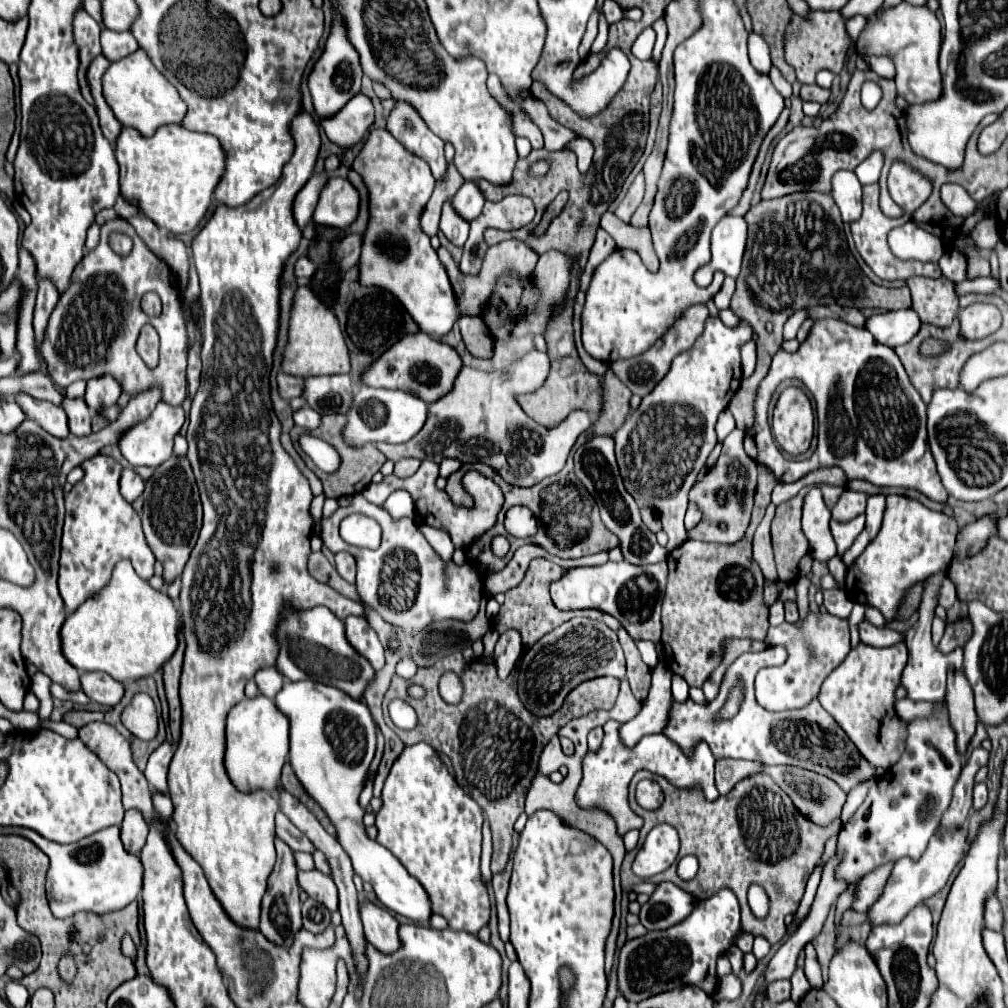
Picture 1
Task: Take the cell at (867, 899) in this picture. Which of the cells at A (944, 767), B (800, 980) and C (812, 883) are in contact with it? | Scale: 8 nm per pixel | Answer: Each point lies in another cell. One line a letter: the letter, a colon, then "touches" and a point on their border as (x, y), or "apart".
A: touches (875, 867)
B: apart
C: apart

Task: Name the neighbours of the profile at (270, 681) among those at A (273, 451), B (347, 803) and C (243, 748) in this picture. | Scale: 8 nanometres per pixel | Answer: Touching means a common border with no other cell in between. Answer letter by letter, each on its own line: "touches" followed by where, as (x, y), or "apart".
A: touches (261, 668)
B: touches (279, 688)
C: touches (265, 696)

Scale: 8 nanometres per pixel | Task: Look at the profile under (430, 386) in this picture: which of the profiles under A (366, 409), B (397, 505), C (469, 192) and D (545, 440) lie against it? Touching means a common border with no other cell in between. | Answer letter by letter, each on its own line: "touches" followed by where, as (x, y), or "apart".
A: touches (397, 389)
B: apart
C: apart
D: touches (450, 389)

